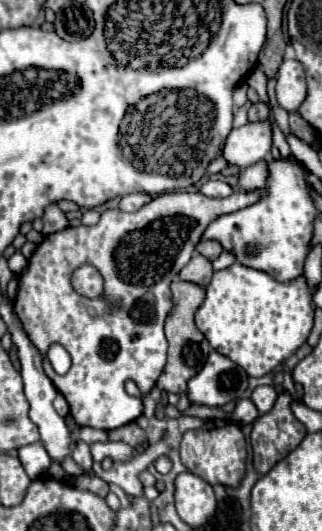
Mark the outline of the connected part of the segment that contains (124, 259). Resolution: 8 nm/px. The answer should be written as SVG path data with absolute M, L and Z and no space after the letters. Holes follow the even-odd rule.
M254 189L252 193L234 191L230 197L214 199L204 197L202 193L162 193L156 195L144 209L124 213L120 209L106 209L100 215L96 225L78 225L66 227L48 235L30 257L26 271L20 275L20 289L16 295L16 315L22 321L24 331L28 333L36 349L48 349L52 343L60 343L72 357L72 367L66 375L58 375L50 361L44 357L44 373L52 379L56 389L66 397L70 413L80 427L94 429L118 429L126 423L136 421L142 415L142 399L126 393L126 381L132 379L140 389L140 395L146 395L160 377L166 365L168 341L164 337L164 319L172 309L170 283L172 277L190 261L204 229L210 221L220 215L238 211L260 201L266 195L266 189ZM90 263L100 269L104 277L104 297L88 299L78 295L70 285L70 275L80 265Z

